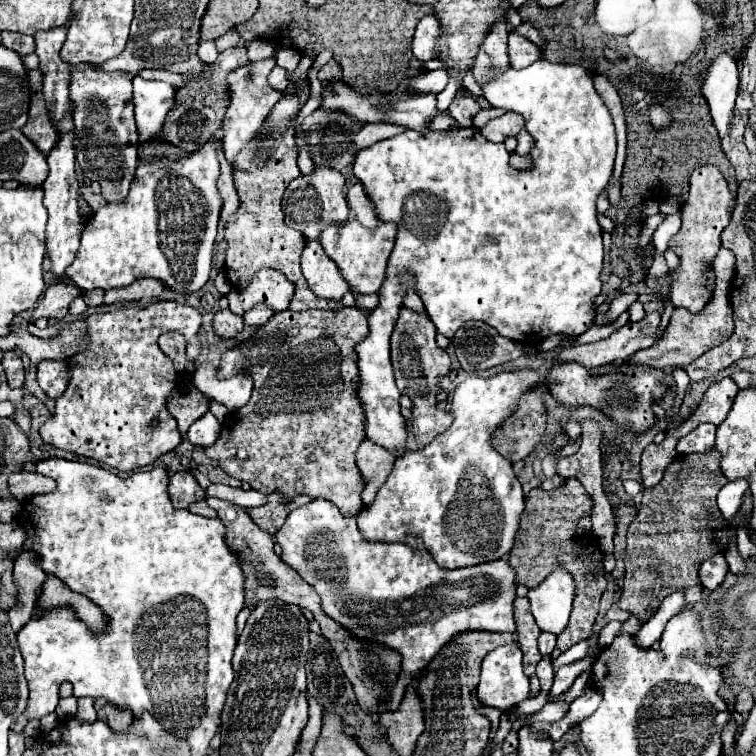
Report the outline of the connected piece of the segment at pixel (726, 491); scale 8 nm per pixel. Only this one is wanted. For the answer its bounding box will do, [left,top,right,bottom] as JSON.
[718,478,748,520]

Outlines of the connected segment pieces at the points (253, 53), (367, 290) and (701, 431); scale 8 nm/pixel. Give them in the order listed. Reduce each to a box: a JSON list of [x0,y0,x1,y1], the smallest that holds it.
[[248,40,276,62],[318,218,398,294],[678,424,716,454]]

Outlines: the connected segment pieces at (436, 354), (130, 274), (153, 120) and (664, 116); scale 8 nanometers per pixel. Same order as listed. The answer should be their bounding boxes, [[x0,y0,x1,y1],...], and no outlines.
[[392,308,450,446],[66,138,222,292],[134,78,176,142],[648,104,670,130]]

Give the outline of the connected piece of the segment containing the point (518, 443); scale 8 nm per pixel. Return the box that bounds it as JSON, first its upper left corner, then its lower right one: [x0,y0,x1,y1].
[494,384,548,462]

